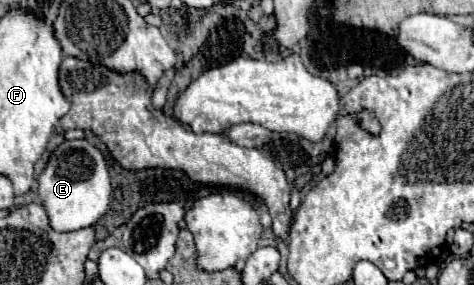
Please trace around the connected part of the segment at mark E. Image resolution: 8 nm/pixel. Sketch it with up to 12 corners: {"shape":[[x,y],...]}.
{"shape":[[64,140],[38,178],[50,228],[94,226],[112,186],[102,152]]}

